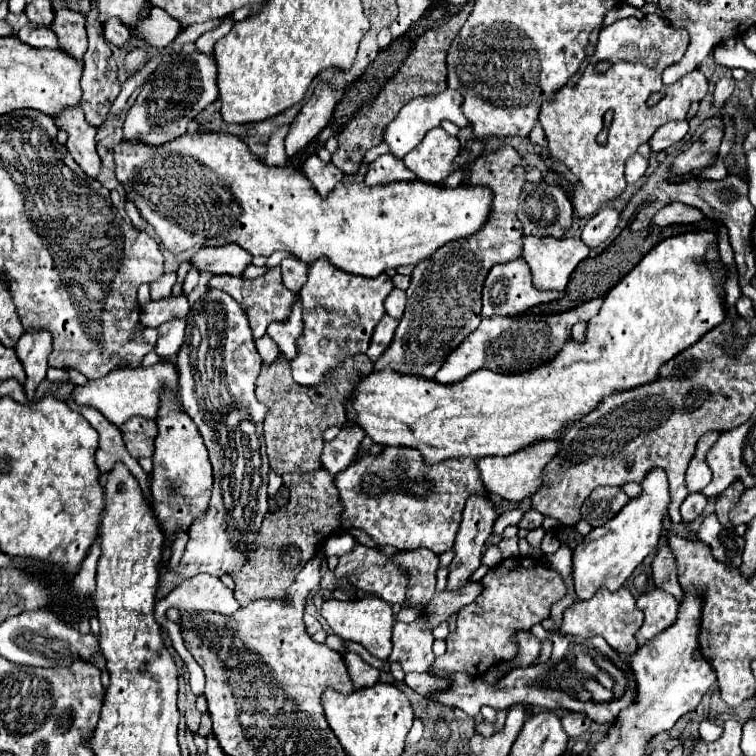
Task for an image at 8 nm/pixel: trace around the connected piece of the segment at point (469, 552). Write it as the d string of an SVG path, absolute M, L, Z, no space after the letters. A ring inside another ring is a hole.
M469 497L467 505L463 509L463 521L461 521L461 527L459 527L459 533L457 533L457 539L455 539L455 545L453 545L455 557L449 565L449 577L447 577L445 591L455 593L455 591L463 589L469 583L471 573L481 565L483 545L487 543L487 539L491 535L491 527L493 527L497 517L499 517L499 511L495 509L495 505L489 497L487 497L487 501L483 501L483 497Z

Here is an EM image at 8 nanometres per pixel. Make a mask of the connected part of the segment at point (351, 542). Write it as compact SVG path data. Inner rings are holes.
M337 531L333 533L327 541L325 541L325 553L327 555L345 555L347 551L351 551L357 545L357 539L347 533L347 531Z

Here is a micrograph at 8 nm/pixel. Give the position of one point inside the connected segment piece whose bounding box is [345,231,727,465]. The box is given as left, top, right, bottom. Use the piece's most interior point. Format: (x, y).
(671, 299)

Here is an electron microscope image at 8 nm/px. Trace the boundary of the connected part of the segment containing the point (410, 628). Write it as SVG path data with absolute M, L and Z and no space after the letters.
M419 613L413 623L397 621L393 627L393 653L387 659L387 665L399 663L405 673L427 673L433 655L433 633L429 617Z

